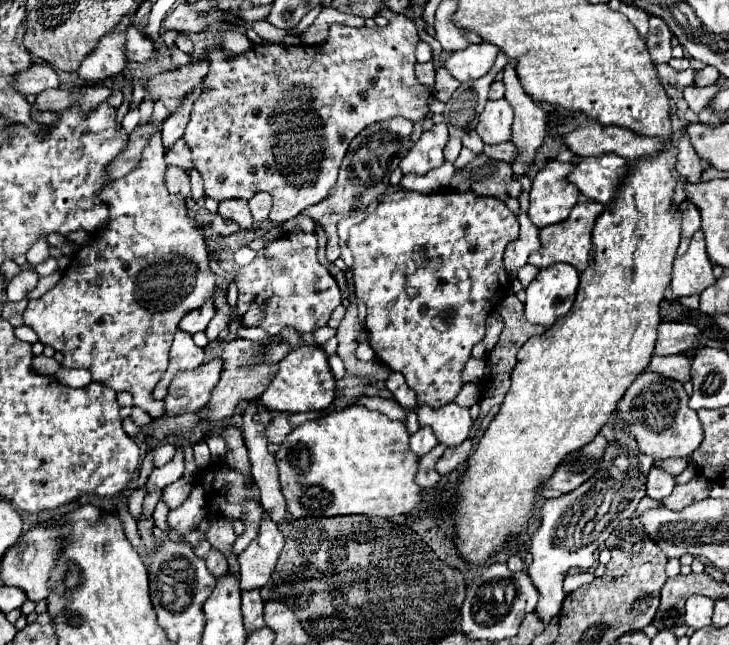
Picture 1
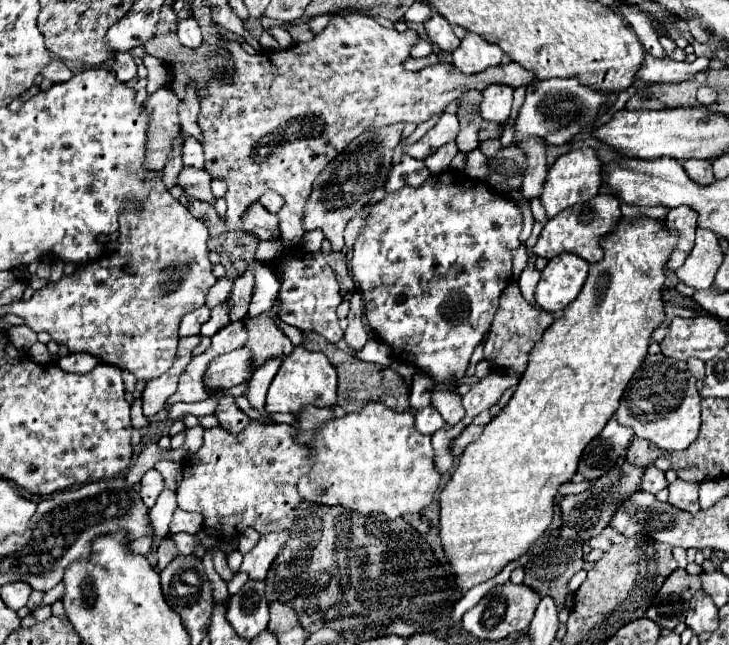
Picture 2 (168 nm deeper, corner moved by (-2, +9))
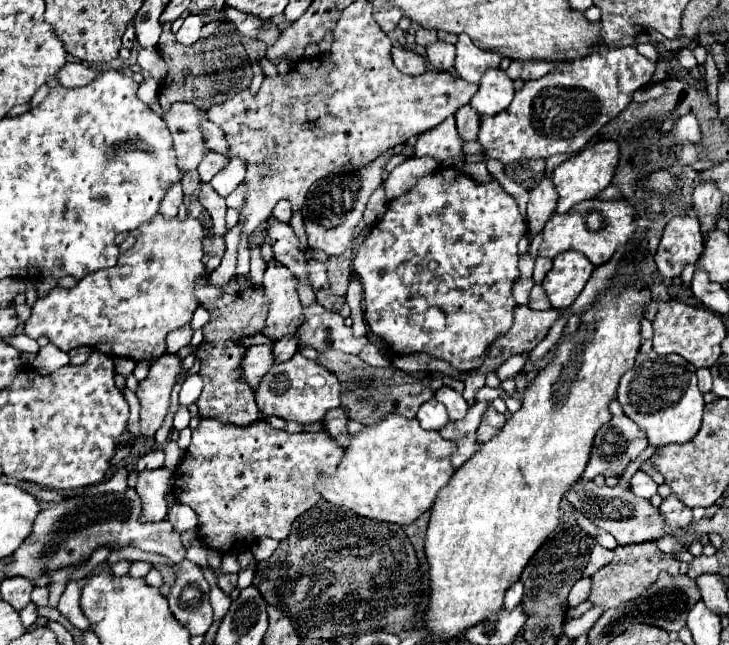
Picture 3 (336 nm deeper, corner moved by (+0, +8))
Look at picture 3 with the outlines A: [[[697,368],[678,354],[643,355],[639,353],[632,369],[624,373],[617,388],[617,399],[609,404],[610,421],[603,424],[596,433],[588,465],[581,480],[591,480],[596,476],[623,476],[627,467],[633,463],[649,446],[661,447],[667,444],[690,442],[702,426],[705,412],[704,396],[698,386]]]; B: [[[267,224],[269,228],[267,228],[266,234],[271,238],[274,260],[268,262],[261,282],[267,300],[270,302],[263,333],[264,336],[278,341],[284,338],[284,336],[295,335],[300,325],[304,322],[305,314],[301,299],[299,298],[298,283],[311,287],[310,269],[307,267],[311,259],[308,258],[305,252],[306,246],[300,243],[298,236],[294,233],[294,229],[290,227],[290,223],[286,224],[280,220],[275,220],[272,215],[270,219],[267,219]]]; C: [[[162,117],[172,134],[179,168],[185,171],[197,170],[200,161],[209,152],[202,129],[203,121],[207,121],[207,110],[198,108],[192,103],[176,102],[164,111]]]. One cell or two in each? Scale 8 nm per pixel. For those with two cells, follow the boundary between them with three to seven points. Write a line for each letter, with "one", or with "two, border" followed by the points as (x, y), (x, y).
A: two, border (617, 399), (623, 411), (639, 426), (651, 444)
B: two, border (274, 259), (283, 263), (296, 277), (298, 282)
C: one

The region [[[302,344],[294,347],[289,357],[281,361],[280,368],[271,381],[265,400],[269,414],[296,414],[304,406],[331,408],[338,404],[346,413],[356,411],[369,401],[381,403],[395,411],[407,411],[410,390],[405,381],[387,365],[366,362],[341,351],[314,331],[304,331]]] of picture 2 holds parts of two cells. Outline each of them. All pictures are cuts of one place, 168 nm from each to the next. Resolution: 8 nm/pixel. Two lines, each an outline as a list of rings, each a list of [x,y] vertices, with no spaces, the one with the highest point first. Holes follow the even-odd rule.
[[[309,330],[303,333],[302,347],[308,351],[324,353],[335,367],[337,372],[337,404],[346,413],[356,411],[369,401],[381,403],[390,409],[395,409],[395,411],[407,411],[407,396],[410,395],[410,390],[396,371],[387,365],[362,361],[352,354],[345,353],[335,343],[330,343],[314,331]]]
[[[298,345],[289,357],[281,361],[280,368],[271,381],[265,400],[265,408],[269,414],[296,414],[304,406],[331,408],[337,403],[337,372],[328,357],[322,352],[308,351]]]

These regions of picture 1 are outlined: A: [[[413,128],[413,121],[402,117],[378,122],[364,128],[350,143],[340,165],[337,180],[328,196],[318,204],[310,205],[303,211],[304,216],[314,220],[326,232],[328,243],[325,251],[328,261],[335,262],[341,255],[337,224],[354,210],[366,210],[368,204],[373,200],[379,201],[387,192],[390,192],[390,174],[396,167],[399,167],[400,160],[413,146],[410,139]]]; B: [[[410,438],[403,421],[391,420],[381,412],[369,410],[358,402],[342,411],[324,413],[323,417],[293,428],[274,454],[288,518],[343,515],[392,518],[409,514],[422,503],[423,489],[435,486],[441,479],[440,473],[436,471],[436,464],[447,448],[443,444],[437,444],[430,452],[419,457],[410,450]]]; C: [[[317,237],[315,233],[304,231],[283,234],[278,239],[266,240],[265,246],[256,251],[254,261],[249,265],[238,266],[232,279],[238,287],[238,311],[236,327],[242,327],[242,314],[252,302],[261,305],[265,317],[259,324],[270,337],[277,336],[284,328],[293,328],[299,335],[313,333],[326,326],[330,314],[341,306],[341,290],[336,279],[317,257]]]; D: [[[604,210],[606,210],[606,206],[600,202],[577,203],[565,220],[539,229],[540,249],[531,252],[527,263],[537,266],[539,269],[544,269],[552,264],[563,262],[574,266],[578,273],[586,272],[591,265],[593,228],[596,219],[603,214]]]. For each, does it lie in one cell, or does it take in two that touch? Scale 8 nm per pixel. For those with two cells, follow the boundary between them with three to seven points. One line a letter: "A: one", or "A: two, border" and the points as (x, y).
A: one
B: two, border (420, 457), (414, 480), (423, 488)
C: one
D: one

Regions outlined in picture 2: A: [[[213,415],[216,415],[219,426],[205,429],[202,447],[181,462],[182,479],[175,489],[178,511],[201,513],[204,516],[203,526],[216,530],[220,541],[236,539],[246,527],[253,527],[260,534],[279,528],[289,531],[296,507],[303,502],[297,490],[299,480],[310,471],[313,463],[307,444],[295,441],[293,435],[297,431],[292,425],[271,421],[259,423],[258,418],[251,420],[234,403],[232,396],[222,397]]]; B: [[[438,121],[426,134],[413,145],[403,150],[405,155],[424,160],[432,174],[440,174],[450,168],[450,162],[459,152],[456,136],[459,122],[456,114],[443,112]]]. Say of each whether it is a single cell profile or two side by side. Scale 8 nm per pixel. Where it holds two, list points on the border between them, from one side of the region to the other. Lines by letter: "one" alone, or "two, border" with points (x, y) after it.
A: two, border (251, 420), (236, 435), (219, 426)
B: two, border (455, 140), (449, 140), (424, 160)

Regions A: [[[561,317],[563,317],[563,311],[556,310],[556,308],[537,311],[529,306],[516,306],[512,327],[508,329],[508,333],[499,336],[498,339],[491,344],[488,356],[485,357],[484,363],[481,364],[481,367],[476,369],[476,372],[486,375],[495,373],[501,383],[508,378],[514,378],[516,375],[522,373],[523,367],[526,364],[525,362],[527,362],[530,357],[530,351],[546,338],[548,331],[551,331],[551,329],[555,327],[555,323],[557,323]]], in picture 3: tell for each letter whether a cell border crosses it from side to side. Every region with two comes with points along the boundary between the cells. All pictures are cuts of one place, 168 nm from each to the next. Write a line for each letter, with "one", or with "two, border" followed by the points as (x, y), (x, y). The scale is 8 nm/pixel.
A: two, border (528, 353), (526, 351), (511, 355), (495, 372)

